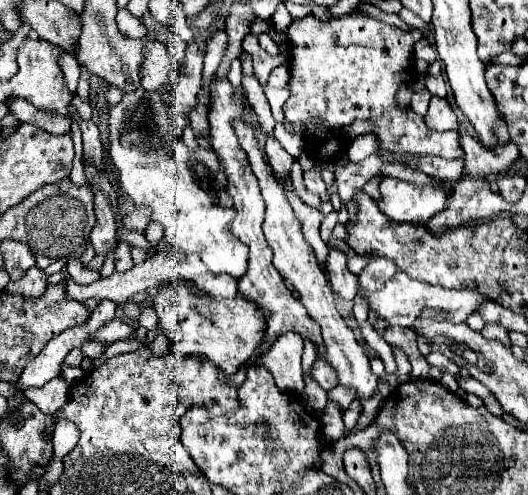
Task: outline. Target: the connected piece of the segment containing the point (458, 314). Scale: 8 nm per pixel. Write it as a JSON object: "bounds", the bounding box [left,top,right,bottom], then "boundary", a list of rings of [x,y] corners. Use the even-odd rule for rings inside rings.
{"bounds":[358,272,494,328],"boundary":[[[396,272],[394,278],[388,280],[382,290],[368,292],[368,290],[364,290],[364,288],[358,288],[358,294],[366,296],[368,302],[370,302],[370,308],[376,310],[378,316],[384,318],[388,324],[404,326],[404,328],[414,328],[414,320],[416,320],[416,318],[422,314],[422,310],[426,310],[426,308],[440,310],[440,312],[446,314],[446,318],[450,318],[450,322],[460,324],[460,322],[466,322],[466,318],[468,318],[470,314],[474,314],[482,304],[494,300],[494,298],[484,296],[478,288],[446,290],[446,288],[442,288],[442,286],[432,286],[432,284],[414,280],[414,278],[410,278],[408,274],[404,274],[404,272]]]}

